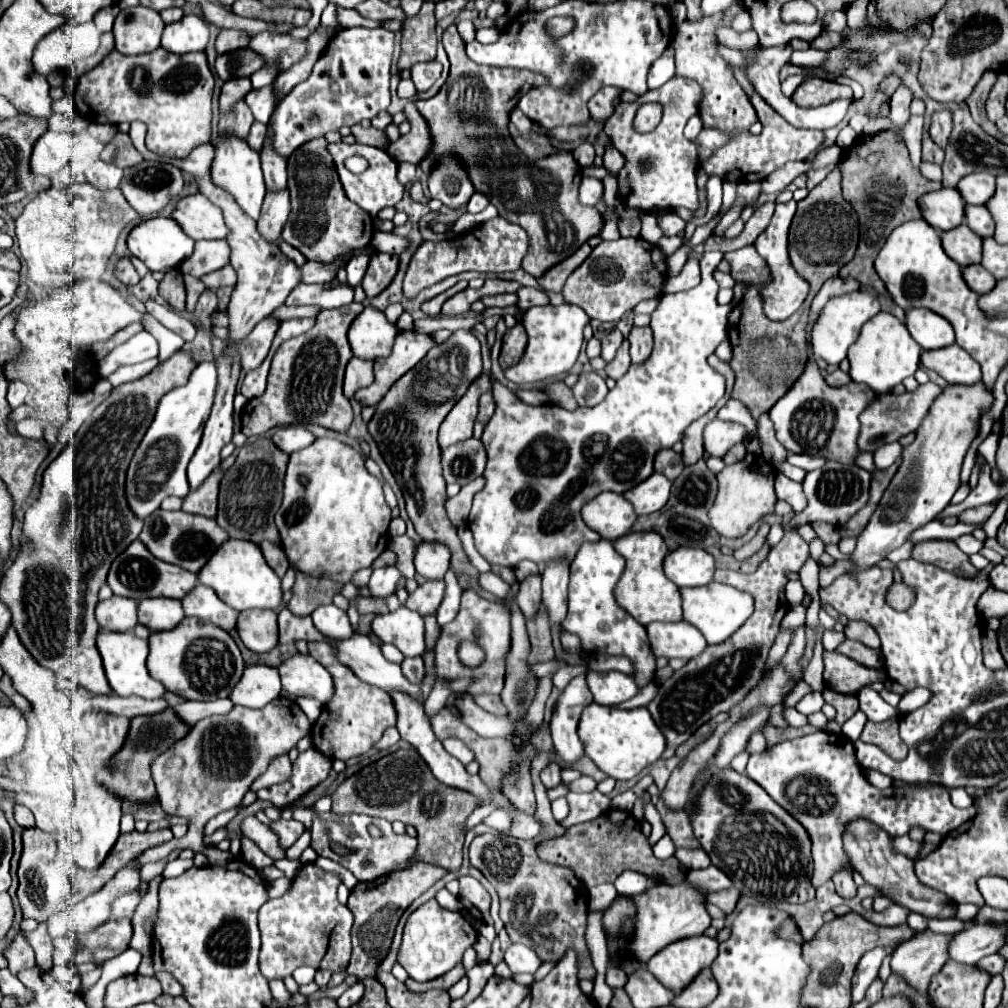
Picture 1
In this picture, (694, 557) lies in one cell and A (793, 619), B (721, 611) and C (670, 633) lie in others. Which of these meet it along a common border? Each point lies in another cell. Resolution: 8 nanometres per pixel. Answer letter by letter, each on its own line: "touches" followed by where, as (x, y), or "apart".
A: apart
B: touches (695, 586)
C: apart

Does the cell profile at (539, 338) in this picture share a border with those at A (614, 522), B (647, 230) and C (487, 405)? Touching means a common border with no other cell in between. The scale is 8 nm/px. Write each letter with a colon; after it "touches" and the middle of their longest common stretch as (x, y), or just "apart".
A: apart
B: apart
C: apart

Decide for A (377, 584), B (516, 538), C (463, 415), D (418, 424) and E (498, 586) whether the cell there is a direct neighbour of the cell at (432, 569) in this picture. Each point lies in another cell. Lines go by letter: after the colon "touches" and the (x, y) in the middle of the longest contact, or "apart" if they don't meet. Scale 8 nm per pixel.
A: apart
B: apart
C: apart
D: touches (446, 546)
E: apart

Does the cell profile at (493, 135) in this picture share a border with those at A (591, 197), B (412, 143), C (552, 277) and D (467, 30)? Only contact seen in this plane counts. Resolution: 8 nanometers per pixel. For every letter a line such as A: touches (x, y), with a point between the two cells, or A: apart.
A: touches (578, 196)
B: touches (427, 129)
C: touches (567, 256)
D: touches (459, 34)

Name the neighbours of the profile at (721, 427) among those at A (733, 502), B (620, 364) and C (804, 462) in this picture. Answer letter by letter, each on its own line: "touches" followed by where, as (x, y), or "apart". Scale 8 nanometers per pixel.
A: touches (737, 423)
B: apart
C: apart

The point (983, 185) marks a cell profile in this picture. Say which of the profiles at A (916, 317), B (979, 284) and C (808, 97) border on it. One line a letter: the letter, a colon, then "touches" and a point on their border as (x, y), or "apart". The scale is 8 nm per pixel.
A: apart
B: apart
C: apart

